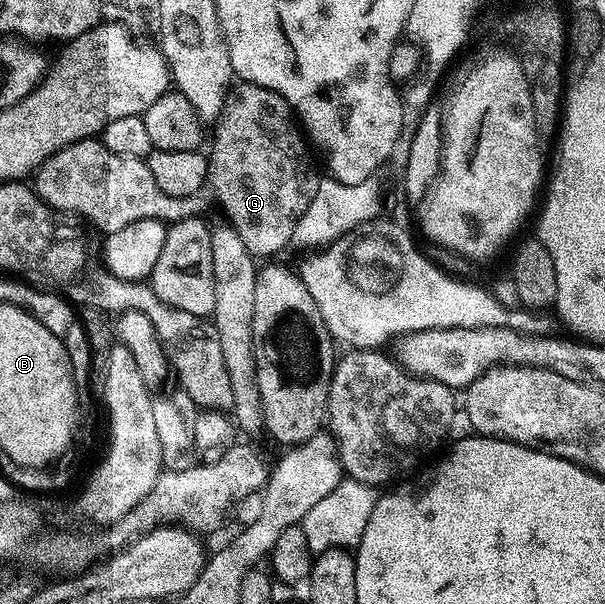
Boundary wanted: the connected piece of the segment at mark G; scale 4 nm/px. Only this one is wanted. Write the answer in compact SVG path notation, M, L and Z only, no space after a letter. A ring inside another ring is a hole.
M236 82L228 89L228 97L224 99L211 132L213 144L212 152L210 151L210 186L212 184L216 190L216 198L228 215L225 216L227 223L238 230L242 242L246 242L246 250L253 257L275 257L272 256L275 252L280 252L287 244L293 243L295 227L303 212L310 206L322 179L321 173L316 173L316 168L312 165L305 133L292 107L274 90L257 84Z

